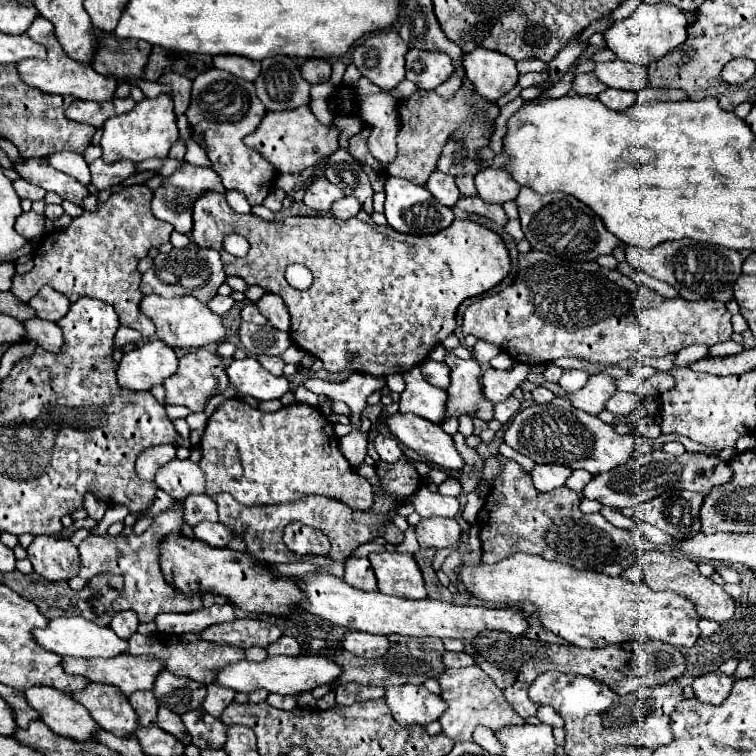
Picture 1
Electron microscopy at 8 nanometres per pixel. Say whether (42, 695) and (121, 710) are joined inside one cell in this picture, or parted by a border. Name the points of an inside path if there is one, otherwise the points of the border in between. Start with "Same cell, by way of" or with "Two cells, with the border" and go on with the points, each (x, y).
Two cells, with the border (69, 694), (76, 702), (79, 702), (88, 710), (96, 724), (98, 724), (99, 729)

